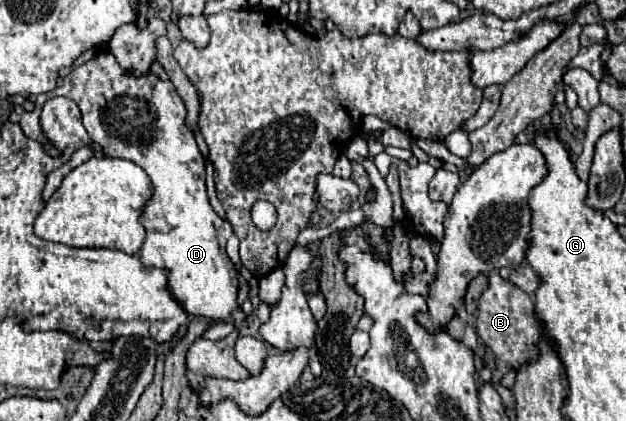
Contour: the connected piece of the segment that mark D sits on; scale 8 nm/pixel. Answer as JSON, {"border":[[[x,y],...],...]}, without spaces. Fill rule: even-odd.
{"border":[[[101,51],[91,61],[83,63],[81,67],[75,67],[63,83],[63,89],[55,89],[49,93],[43,93],[35,101],[35,109],[31,113],[21,115],[21,129],[29,139],[45,143],[43,131],[41,131],[41,109],[43,103],[55,95],[63,95],[73,99],[79,109],[83,111],[83,125],[97,145],[101,145],[103,153],[109,157],[129,159],[143,167],[143,171],[153,181],[153,197],[145,205],[141,223],[147,229],[145,243],[141,247],[141,261],[147,267],[159,267],[167,271],[167,287],[171,297],[183,307],[187,315],[205,317],[205,319],[229,319],[233,309],[237,309],[237,271],[231,259],[225,252],[226,243],[233,235],[232,227],[223,217],[219,217],[213,207],[209,205],[207,191],[205,191],[205,163],[203,155],[199,153],[199,147],[195,143],[193,131],[185,125],[187,109],[177,95],[171,81],[163,81],[153,73],[145,75],[131,75],[117,63],[115,55],[111,51]]]}

